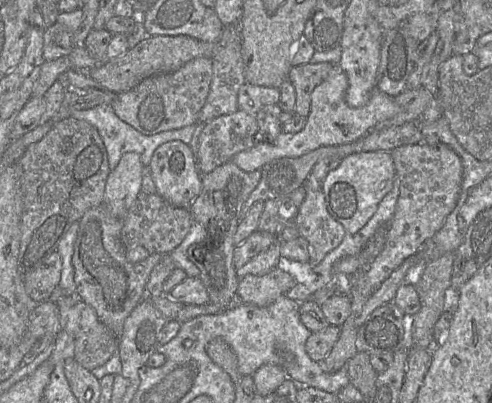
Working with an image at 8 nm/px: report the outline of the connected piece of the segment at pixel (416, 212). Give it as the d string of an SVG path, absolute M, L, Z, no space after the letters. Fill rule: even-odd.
M443 143L407 144L390 153L399 181L399 198L394 216L388 224L385 246L374 261L365 267L366 279L374 290L441 229L447 216L456 207L463 178L460 157Z

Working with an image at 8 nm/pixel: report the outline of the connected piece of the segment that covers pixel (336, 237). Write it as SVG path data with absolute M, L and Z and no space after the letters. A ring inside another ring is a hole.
M309 175L302 186L306 190L306 198L293 224L298 230L299 237L308 241L308 262L315 266L341 243L346 230L328 212L321 184Z

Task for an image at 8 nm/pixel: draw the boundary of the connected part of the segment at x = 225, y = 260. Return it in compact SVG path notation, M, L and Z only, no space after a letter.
M231 161L201 176L201 193L195 198L189 209L192 218L207 230L207 237L202 242L190 245L187 255L200 270L199 279L208 292L209 303L242 304L236 298L239 278L233 264L235 248L233 238L239 223L241 209L259 184L260 179L260 170L245 172Z

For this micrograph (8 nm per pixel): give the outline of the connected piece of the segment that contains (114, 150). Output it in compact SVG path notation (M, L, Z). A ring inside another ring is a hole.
M107 104L98 105L90 109L74 111L71 114L71 117L84 120L97 129L107 149L110 171L117 167L122 155L127 152L139 154L142 164L147 167L151 162L154 151L160 145L173 140L180 140L189 145L197 128L196 124L191 124L179 129L163 131L154 135L145 135L121 120L112 109L112 106Z

